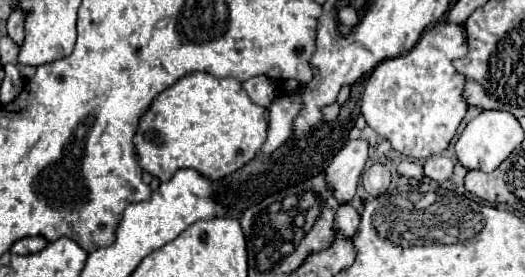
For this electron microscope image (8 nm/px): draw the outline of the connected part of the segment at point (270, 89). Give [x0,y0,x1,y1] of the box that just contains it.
[241,75,277,107]

